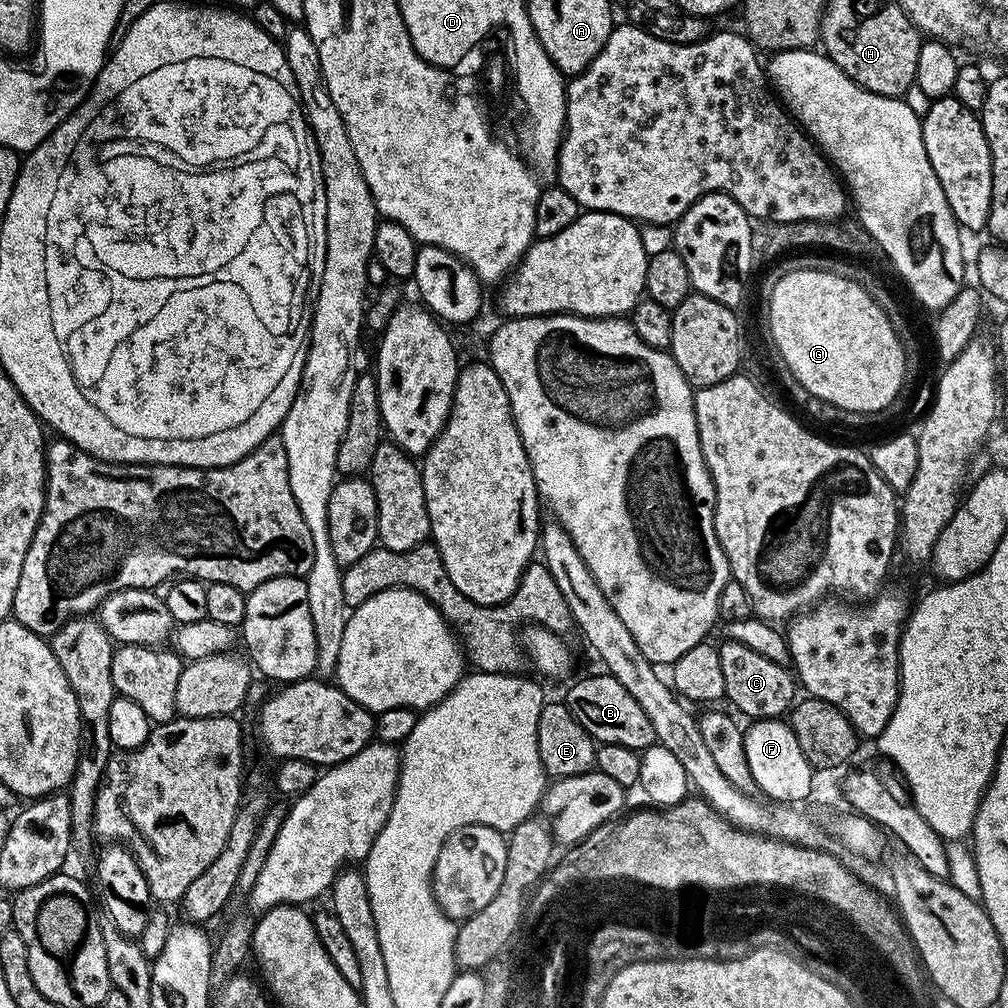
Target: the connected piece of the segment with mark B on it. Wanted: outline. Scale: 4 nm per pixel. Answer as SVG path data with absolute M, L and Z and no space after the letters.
M611 674L604 676L584 676L568 692L568 709L582 722L597 745L617 744L620 747L645 750L657 743L656 731L646 716L646 710L634 702L634 694L618 682Z

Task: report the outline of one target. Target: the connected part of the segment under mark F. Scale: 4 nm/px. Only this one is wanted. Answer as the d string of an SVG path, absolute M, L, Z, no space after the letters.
M769 718L749 725L744 732L746 761L749 762L750 773L754 776L759 791L764 796L768 795L769 801L776 800L772 802L779 802L784 806L799 805L799 800L807 801L814 768L806 754L802 754L802 746L798 746L798 738L791 723L780 718Z

